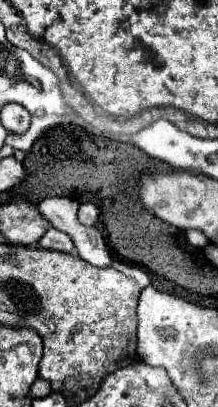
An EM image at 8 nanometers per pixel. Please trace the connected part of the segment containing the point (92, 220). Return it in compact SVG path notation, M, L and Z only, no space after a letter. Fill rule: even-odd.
M86 202L86 204L80 204L78 220L80 220L80 224L84 224L84 226L94 226L94 224L96 224L96 220L98 220L98 214L100 214L98 206L96 206L96 204Z

